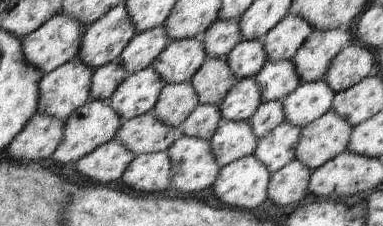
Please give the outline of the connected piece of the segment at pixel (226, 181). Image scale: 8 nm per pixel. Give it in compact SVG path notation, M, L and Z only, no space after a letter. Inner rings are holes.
M253 155L226 164L212 184L213 194L227 207L253 210L267 200L271 173Z

